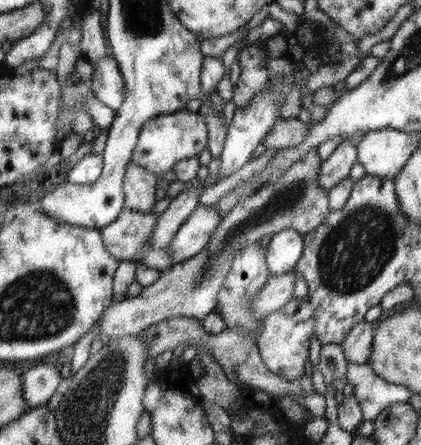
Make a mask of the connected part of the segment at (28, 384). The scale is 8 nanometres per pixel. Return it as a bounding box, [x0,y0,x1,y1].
[22,364,62,410]

